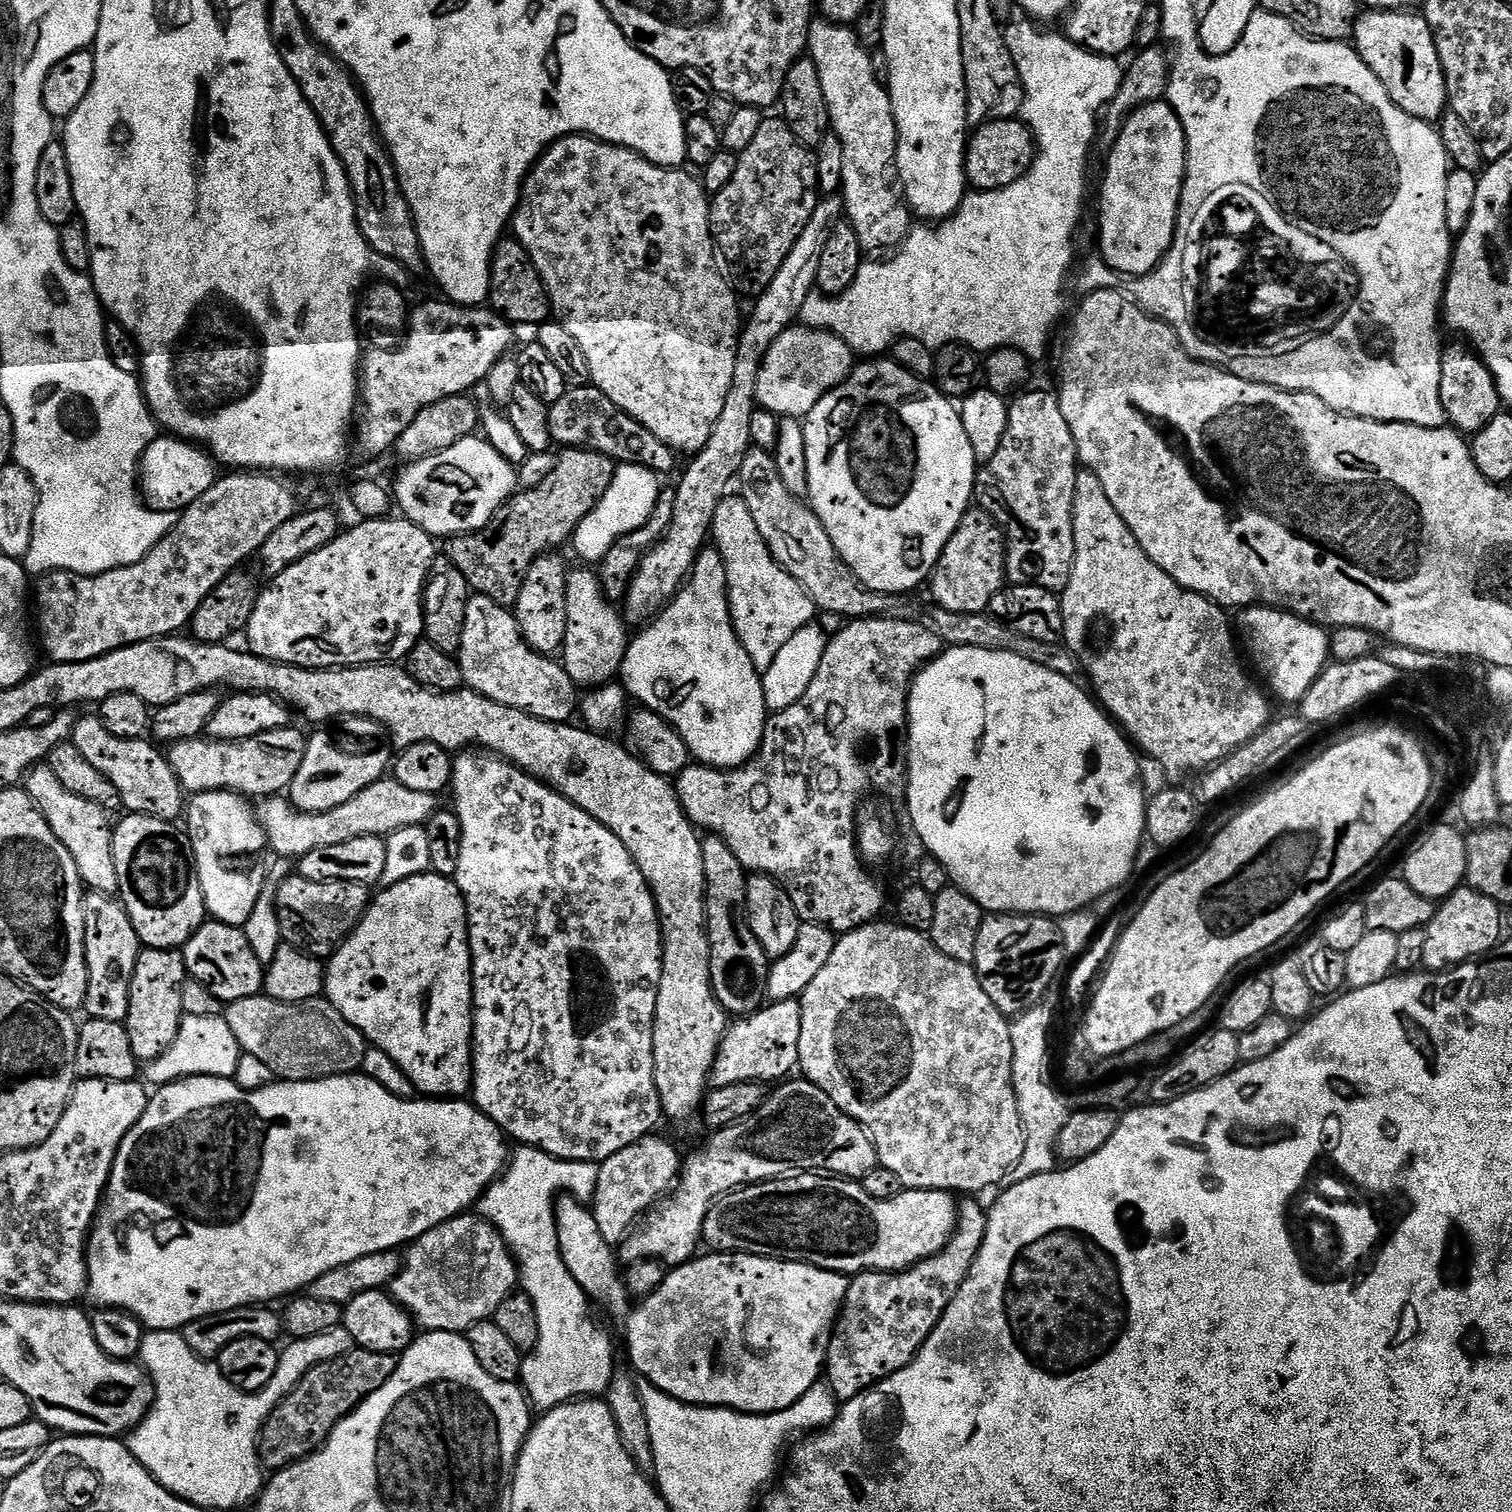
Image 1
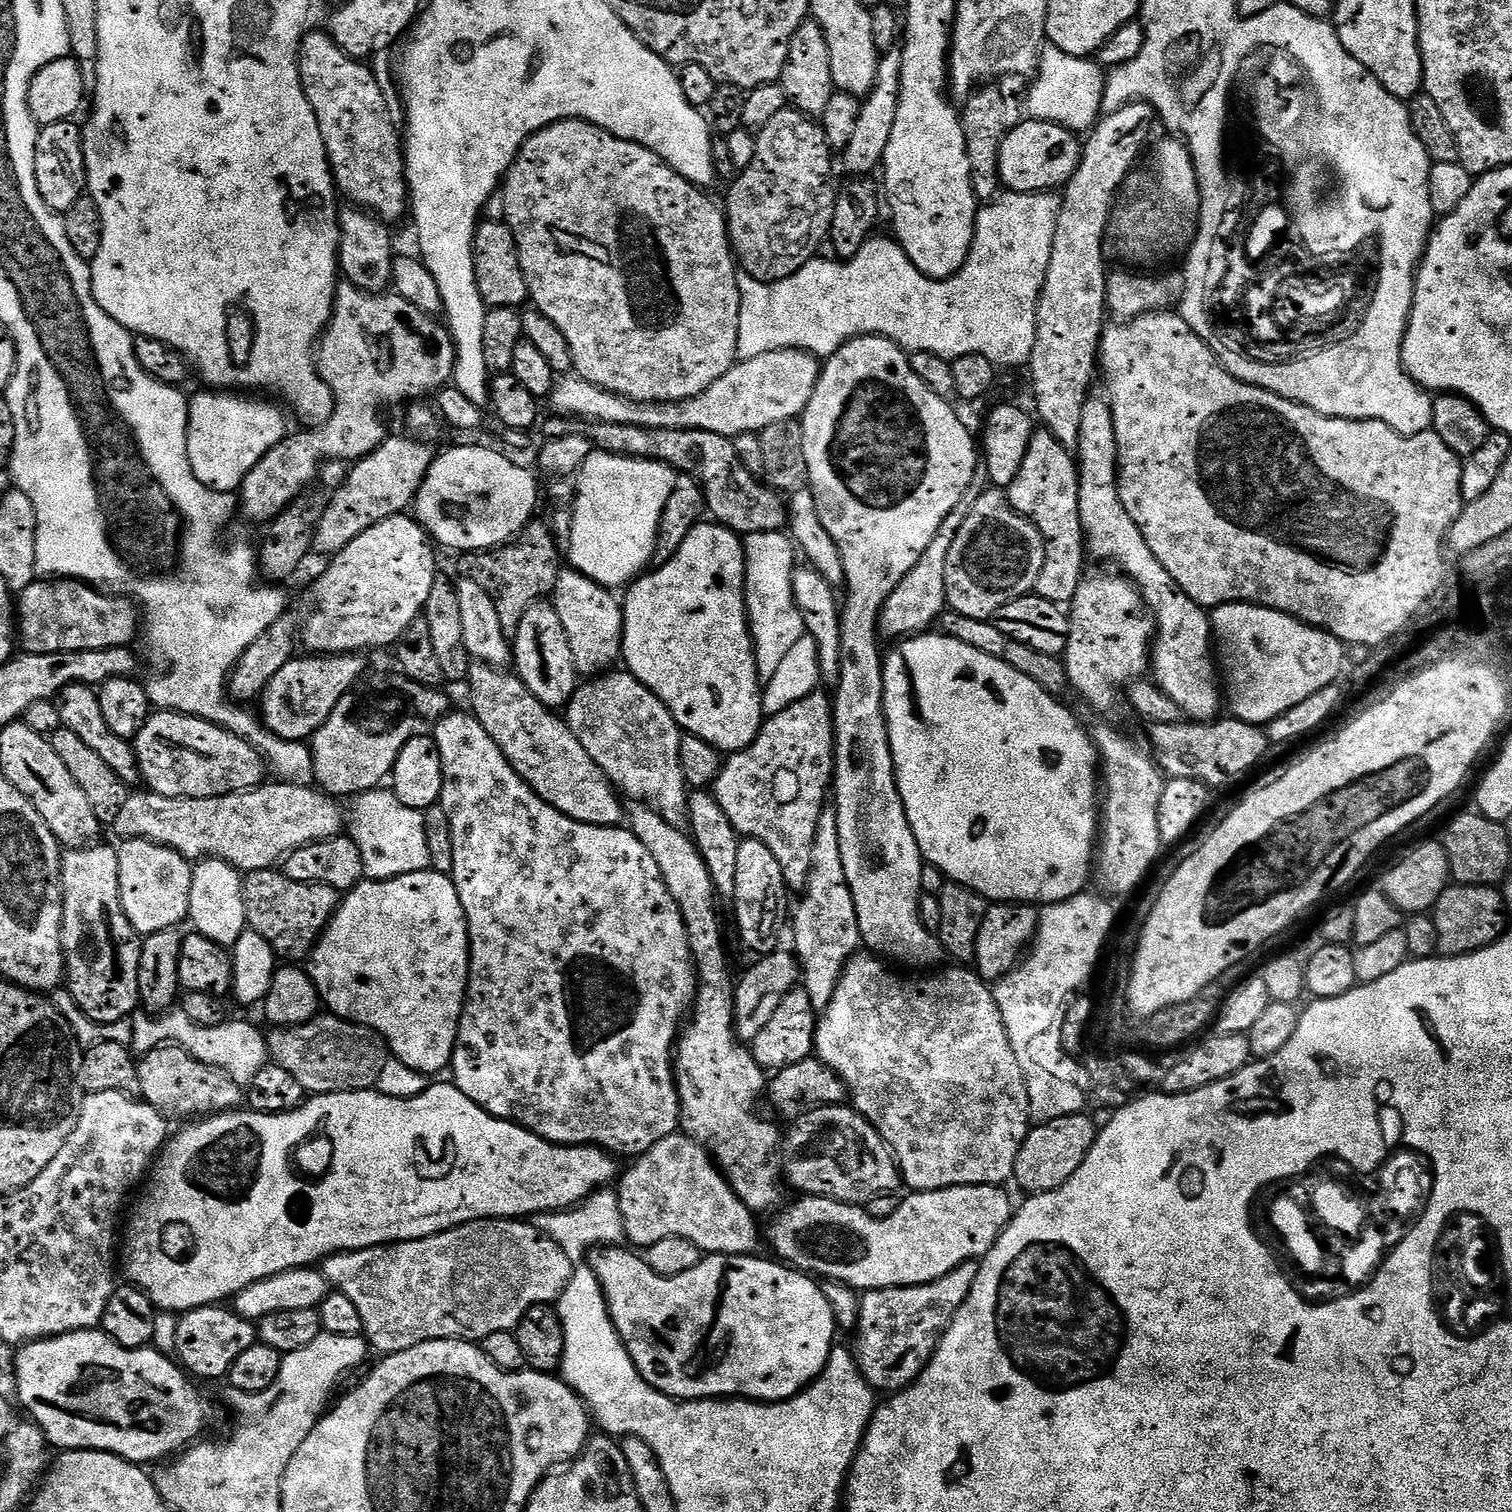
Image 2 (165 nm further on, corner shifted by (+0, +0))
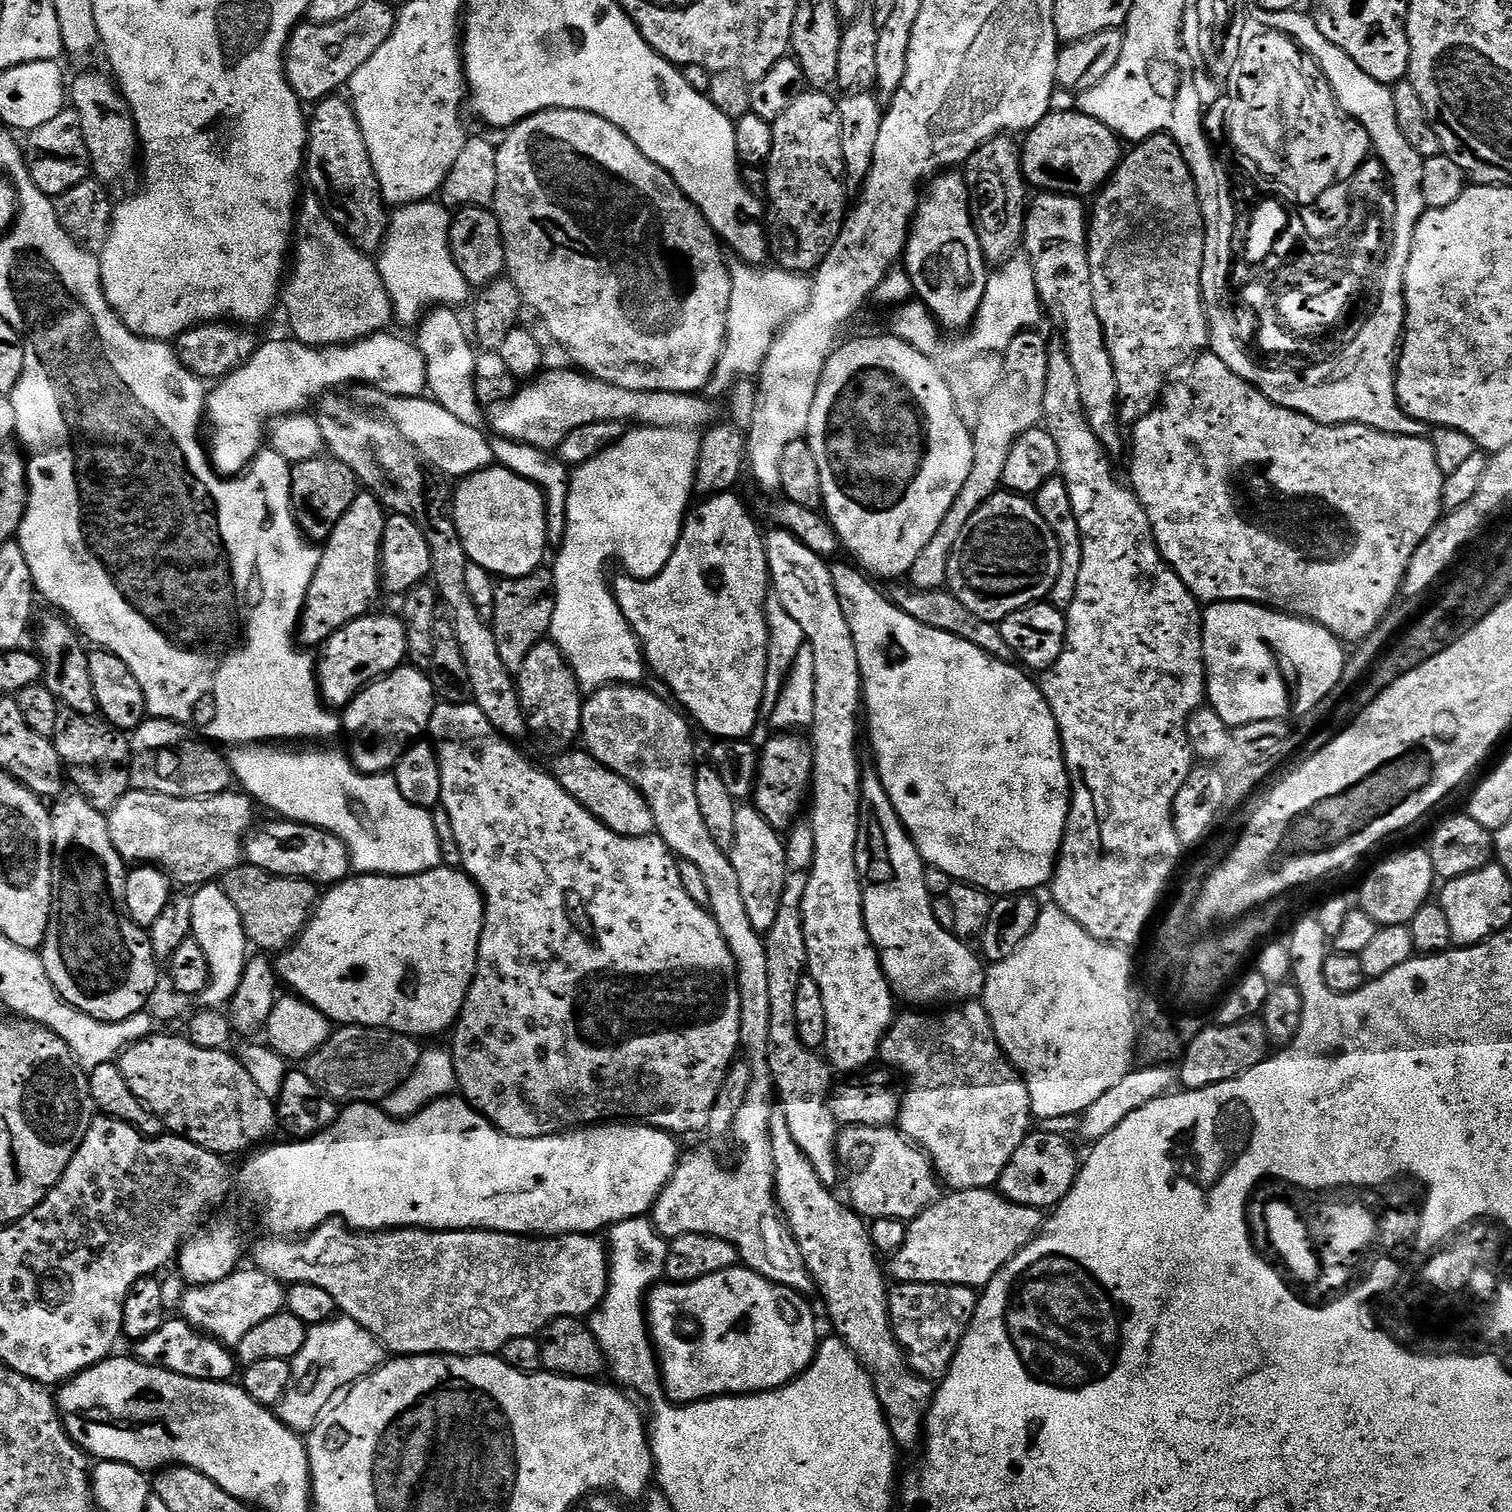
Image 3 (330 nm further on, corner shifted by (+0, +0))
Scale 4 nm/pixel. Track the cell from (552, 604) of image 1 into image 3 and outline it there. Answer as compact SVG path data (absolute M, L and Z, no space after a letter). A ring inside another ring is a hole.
M551 642L536 644L530 654L526 654L526 662L522 662L515 682L528 732L536 735L548 748L571 749L572 739L580 736L585 697L572 668L560 655L556 645Z

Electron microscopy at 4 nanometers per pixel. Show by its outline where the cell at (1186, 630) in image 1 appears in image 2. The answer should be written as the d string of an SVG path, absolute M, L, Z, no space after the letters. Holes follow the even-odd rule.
M1100 394L1089 395L1086 406L1082 410L1082 426L1078 426L1078 442L1076 448L1078 449L1078 467L1080 469L1080 485L1078 486L1078 506L1080 507L1080 517L1082 518L1082 526L1084 527L1084 538L1086 541L1087 551L1096 560L1113 560L1117 564L1115 567L1119 569L1123 575L1127 576L1129 580L1135 584L1140 591L1140 598L1144 601L1149 612L1154 617L1154 643L1150 649L1150 672L1154 677L1156 685L1172 698L1177 706L1179 706L1181 713L1189 721L1192 722L1211 722L1221 715L1220 704L1222 708L1222 684L1218 679L1218 664L1214 659L1214 637L1212 634L1212 622L1209 613L1198 602L1193 600L1180 589L1174 582L1174 578L1170 578L1170 574L1162 566L1162 562L1158 562L1158 558L1154 558L1154 550L1150 550L1150 546L1146 546L1146 538L1142 538L1142 530L1138 530L1138 526L1134 526L1134 518L1130 518L1130 514L1126 514L1126 506L1122 506L1120 495L1118 494L1118 478L1120 477L1120 467L1118 466L1118 438L1114 434L1114 416L1112 414L1112 406L1108 402L1107 395Z

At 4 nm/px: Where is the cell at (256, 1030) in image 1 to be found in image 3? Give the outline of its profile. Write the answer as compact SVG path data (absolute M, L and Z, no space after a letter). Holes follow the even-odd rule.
M340 1026L333 1031L332 1037L308 1057L302 1070L330 1099L337 1102L382 1102L400 1085L418 1066L418 1058L422 1051L421 1045L413 1037L403 1036L397 1032L389 1032L386 1028L357 1028Z

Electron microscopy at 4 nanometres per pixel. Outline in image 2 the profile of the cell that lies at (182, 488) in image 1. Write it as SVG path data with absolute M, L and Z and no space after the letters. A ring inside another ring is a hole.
M232 390L200 391L204 392L188 401L188 461L198 482L214 492L232 494L260 459L284 440L289 431L284 421L285 409L271 399L253 398Z

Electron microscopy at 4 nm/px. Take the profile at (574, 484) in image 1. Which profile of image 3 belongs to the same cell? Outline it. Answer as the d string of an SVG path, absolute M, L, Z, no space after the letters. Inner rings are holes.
M537 570L528 576L504 578L495 585L496 603L490 609L490 623L494 642L498 642L498 654L506 670L519 673L526 654L551 633L555 603L550 602L554 592L554 576L551 571Z

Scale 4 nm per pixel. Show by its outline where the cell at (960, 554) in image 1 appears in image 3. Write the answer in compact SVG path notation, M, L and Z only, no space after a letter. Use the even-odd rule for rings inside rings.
M1001 490L977 510L966 526L962 526L962 534L958 534L958 542L954 542L954 550L950 554L946 588L956 595L966 610L974 610L978 618L999 622L1026 606L1047 601L1054 582L1058 582L1059 565L1060 542L1054 530L1046 526L1046 518L1038 514L1035 503L1017 496L1015 492Z

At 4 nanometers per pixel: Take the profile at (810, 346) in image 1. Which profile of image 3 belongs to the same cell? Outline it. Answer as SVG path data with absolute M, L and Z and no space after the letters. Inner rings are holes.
M545 371L535 380L525 383L506 403L491 405L486 416L490 428L492 424L491 431L497 436L516 440L518 443L556 450L559 449L562 438L570 434L570 430L578 430L578 426L590 426L590 422L614 422L615 424L627 422L629 425L645 428L700 430L713 419L711 418L712 408L703 395L626 390L610 382L595 380L593 376L583 371L571 371Z

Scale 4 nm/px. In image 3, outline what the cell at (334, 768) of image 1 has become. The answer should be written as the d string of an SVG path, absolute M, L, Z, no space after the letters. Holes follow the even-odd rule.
M401 666L387 676L366 685L342 712L343 731L352 732L352 752L350 748L352 766L365 774L384 774L395 769L398 758L408 749L409 744L419 741L427 733L428 723L437 703L438 693L429 673L419 668Z

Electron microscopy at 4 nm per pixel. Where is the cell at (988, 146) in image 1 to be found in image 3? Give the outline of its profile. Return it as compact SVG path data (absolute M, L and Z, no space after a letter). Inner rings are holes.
M1077 110L1049 111L1023 137L1020 165L1024 179L1040 192L1057 192L1081 198L1099 193L1122 159L1122 140L1102 122Z

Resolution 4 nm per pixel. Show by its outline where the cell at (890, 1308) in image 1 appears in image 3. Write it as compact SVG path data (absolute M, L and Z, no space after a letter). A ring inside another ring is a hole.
M901 1284L888 1294L888 1313L896 1341L916 1373L933 1382L944 1379L976 1313L978 1292L961 1284Z

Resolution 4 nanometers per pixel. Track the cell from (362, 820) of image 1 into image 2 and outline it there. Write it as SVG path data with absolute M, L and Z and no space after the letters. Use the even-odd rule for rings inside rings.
M265 782L249 792L235 792L218 798L170 798L151 790L129 795L126 806L118 813L114 831L124 840L152 840L182 854L189 862L205 858L224 860L241 874L257 872L279 865L290 852L297 852L307 844L317 844L341 835L346 828L346 812L340 809L341 801L306 784Z

